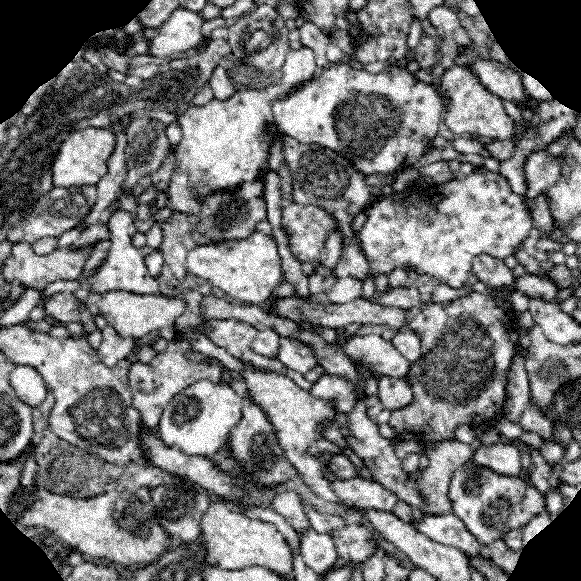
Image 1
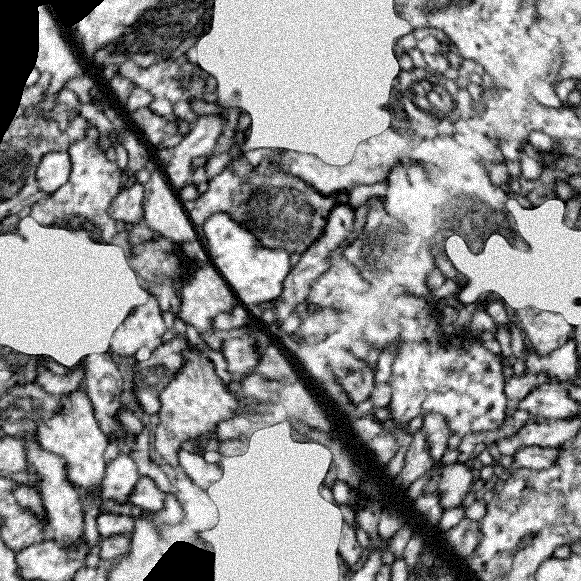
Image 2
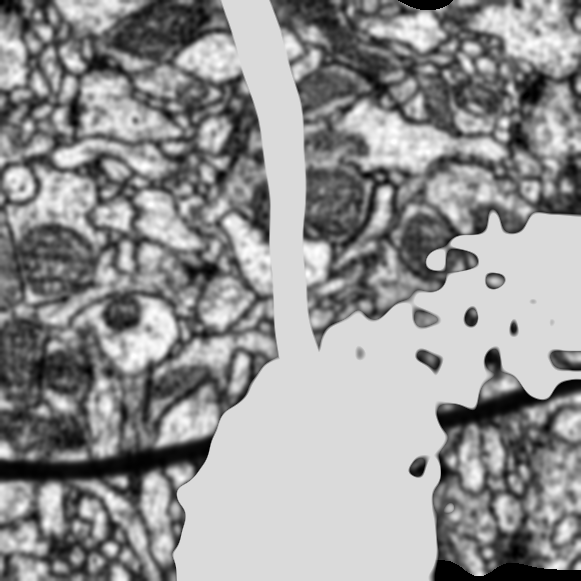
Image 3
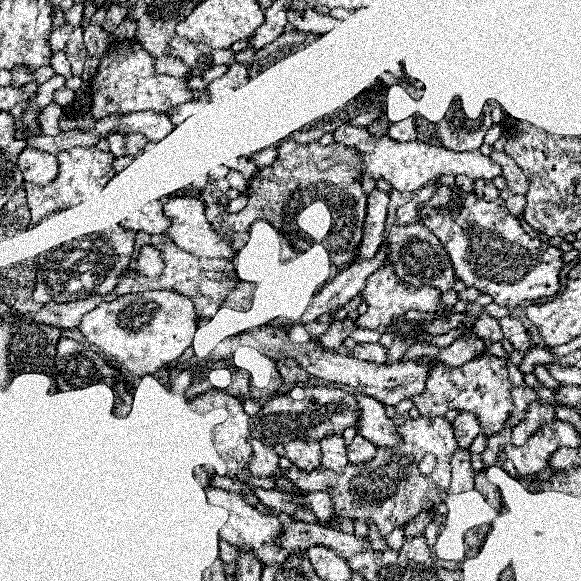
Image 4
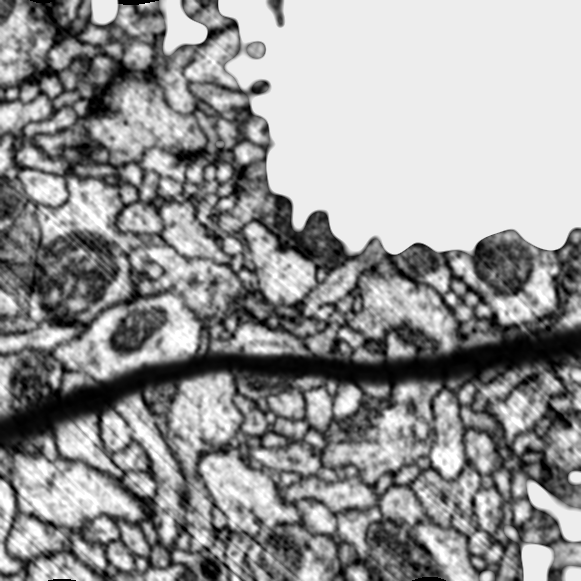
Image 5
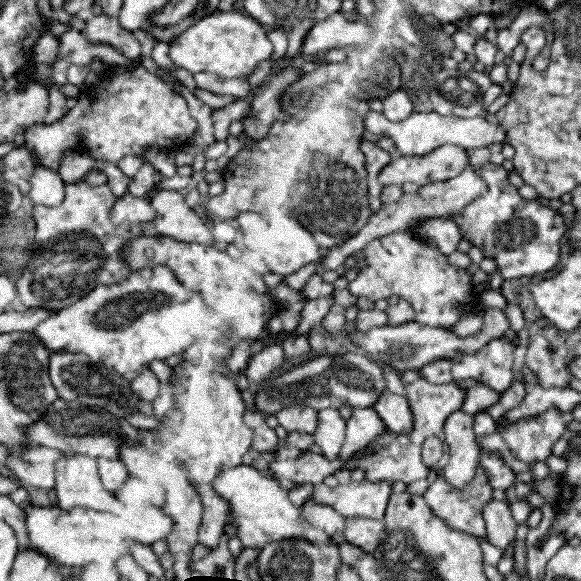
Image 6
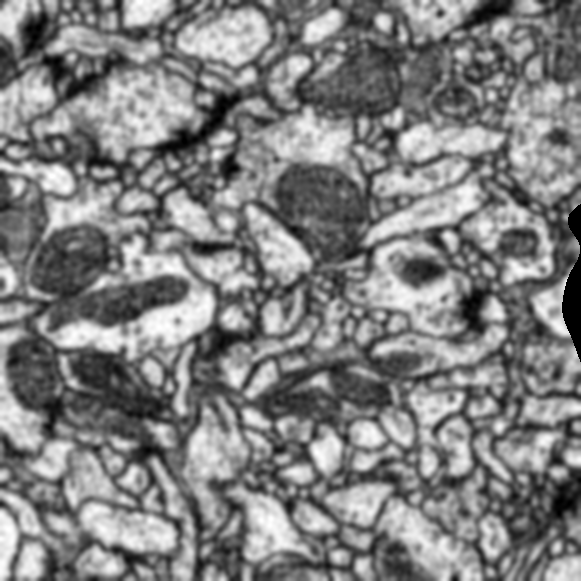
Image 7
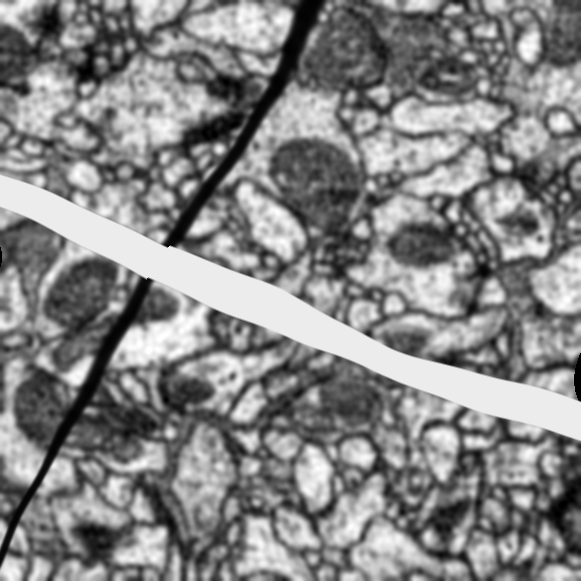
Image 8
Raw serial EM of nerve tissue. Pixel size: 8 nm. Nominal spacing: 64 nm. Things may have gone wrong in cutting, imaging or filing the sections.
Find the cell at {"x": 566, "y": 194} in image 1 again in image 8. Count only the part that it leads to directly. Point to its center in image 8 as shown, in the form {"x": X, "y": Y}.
{"x": 516, "y": 463}

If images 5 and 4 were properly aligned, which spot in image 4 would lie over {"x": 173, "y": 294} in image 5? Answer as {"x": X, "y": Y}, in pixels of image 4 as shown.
{"x": 178, "y": 286}

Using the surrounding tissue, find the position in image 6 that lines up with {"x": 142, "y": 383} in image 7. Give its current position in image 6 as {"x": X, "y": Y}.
{"x": 137, "y": 393}

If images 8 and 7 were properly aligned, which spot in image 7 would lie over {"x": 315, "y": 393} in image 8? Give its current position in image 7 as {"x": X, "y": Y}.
{"x": 330, "y": 381}

